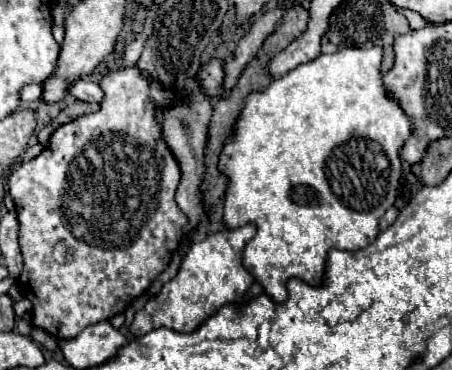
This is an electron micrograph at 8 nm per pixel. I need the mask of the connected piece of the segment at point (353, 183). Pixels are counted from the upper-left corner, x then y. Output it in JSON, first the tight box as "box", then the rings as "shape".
{"box":[219,47,411,303],"shape":[[[351,47],[331,55],[321,53],[315,61],[273,79],[265,91],[251,91],[245,97],[231,137],[221,149],[219,173],[227,177],[223,223],[229,229],[247,223],[257,227],[257,235],[245,245],[243,265],[275,303],[285,301],[285,283],[291,277],[311,285],[319,283],[329,249],[355,251],[373,242],[379,233],[377,223],[381,215],[397,197],[401,179],[399,149],[407,141],[411,127],[403,109],[383,89],[379,73],[381,55],[379,47]]]}

